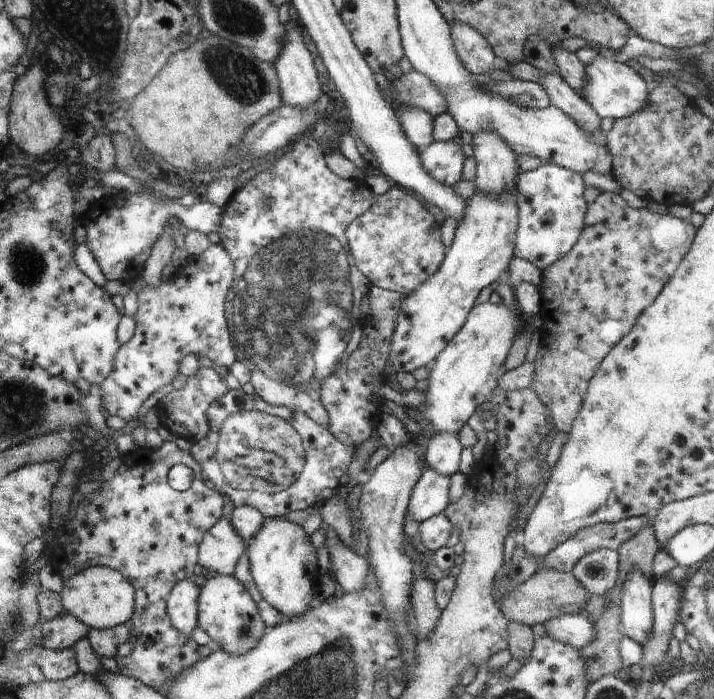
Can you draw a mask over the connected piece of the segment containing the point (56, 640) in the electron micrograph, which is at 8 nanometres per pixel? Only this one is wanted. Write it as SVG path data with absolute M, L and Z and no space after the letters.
M67 612L54 621L44 620L45 645L48 649L68 649L75 647L83 639L89 638L91 627Z

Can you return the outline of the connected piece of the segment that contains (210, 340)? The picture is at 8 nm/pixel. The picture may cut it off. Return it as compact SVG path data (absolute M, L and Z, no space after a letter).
M220 243L213 244L206 253L189 257L187 264L178 269L174 284L169 280L168 284L164 282L156 289L144 285L139 299L141 308L136 316L137 334L129 344L122 345L117 370L102 387L103 403L111 415L128 422L138 418L150 396L162 386L172 385L180 374L180 362L188 354L206 356L229 370L239 361L228 322L228 298L235 282L236 268L228 250Z

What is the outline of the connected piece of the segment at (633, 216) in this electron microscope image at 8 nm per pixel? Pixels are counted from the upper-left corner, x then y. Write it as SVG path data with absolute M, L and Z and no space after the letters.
M602 192L585 214L585 229L577 245L554 265L542 270L539 287L541 310L536 323L542 340L536 356L535 376L530 388L550 409L558 432L570 433L584 405L589 381L610 350L635 326L640 314L658 297L671 280L682 258L693 245L696 228L689 220L658 215L647 208L634 209L620 194Z

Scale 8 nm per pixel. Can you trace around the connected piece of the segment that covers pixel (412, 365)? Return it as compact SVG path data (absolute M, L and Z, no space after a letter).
M515 188L492 197L480 192L467 202L467 212L456 230L452 245L446 250L441 269L417 290L404 296L393 333L390 359L395 372L412 372L435 362L442 350L465 326L468 312L482 292L510 264L517 233L517 199Z

